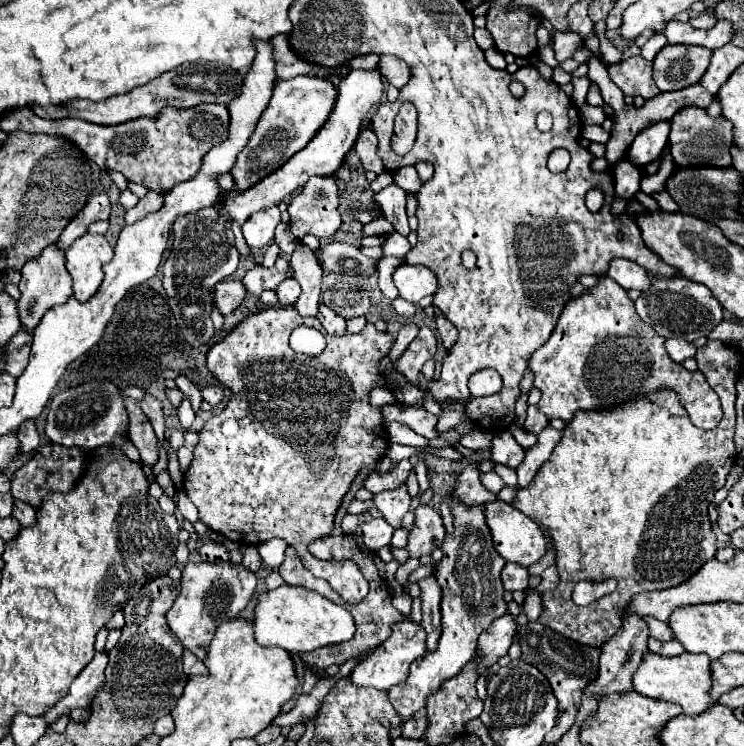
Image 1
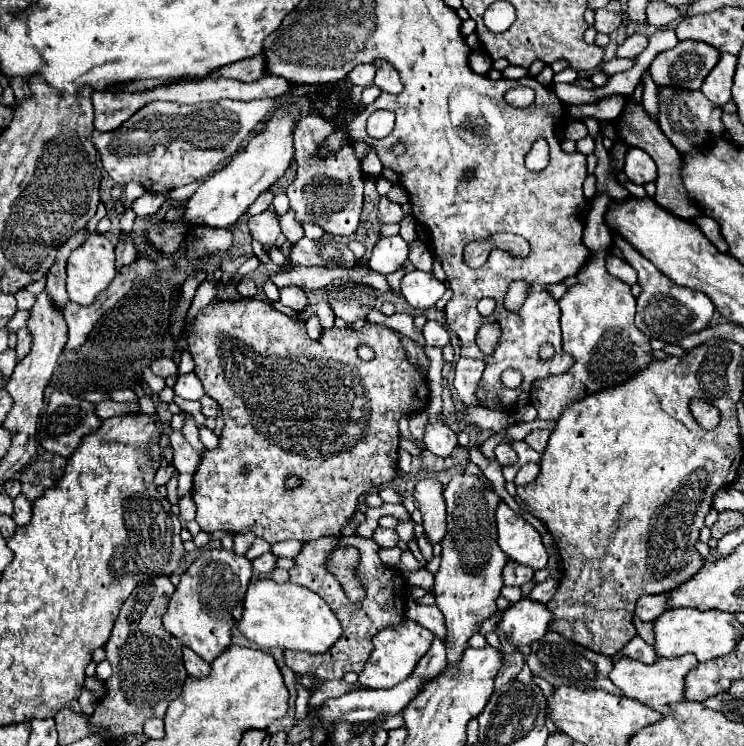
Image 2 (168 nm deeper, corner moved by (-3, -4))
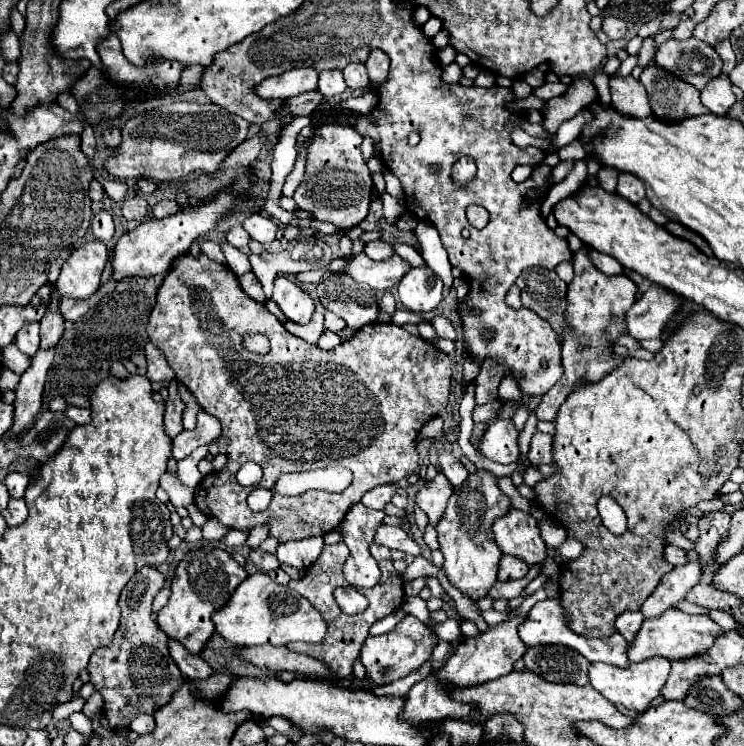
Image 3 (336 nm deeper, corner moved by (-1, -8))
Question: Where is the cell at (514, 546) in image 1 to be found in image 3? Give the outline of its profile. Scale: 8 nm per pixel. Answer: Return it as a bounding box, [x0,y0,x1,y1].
[493,510,547,566]

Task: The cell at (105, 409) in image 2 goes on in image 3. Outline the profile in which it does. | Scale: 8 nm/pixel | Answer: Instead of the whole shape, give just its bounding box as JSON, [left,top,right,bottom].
[65,406,91,424]

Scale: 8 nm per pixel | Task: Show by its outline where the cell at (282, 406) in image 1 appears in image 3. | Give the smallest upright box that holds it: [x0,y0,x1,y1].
[147,254,451,542]

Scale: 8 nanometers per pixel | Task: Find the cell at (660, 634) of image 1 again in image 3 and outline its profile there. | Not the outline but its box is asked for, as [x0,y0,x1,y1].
[617,612,643,642]

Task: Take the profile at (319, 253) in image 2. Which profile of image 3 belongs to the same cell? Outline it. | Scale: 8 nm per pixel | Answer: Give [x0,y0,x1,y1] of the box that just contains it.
[249,236,333,299]

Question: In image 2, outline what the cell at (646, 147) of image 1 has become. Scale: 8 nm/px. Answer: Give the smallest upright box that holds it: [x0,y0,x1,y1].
[623,148,657,184]

